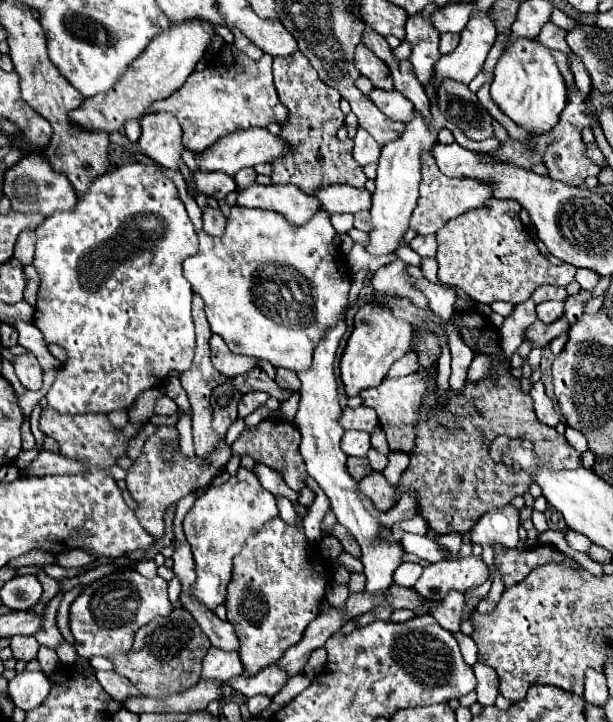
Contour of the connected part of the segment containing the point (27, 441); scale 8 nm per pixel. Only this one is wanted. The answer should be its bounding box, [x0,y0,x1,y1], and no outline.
[21,419,35,451]

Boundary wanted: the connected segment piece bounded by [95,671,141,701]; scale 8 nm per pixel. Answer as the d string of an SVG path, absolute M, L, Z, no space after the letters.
M95 671L95 677L101 683L101 687L117 701L125 701L131 695L141 695L129 679L117 675L115 671Z

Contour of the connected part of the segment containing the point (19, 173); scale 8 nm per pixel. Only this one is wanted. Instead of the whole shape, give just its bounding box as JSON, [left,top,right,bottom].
[3,155,77,217]

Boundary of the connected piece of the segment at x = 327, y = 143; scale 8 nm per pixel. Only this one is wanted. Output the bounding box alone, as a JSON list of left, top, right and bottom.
[271,51,367,195]

